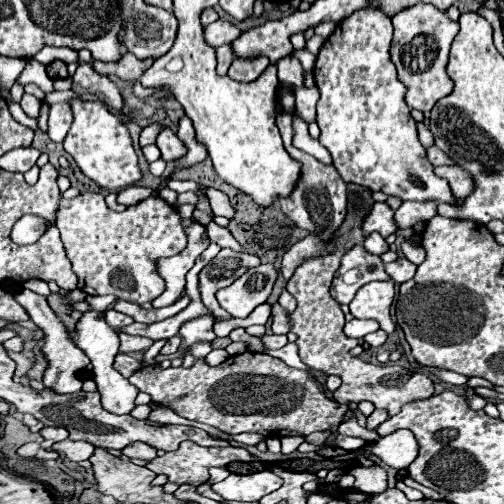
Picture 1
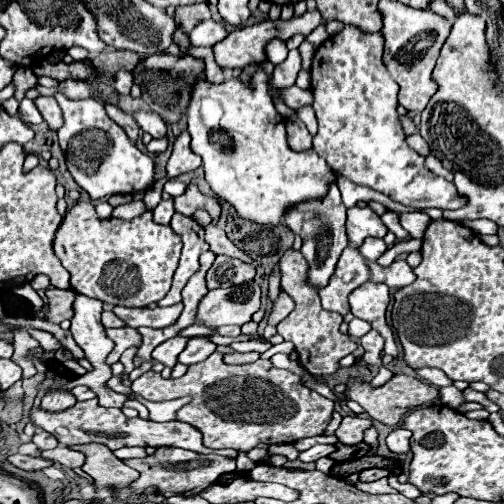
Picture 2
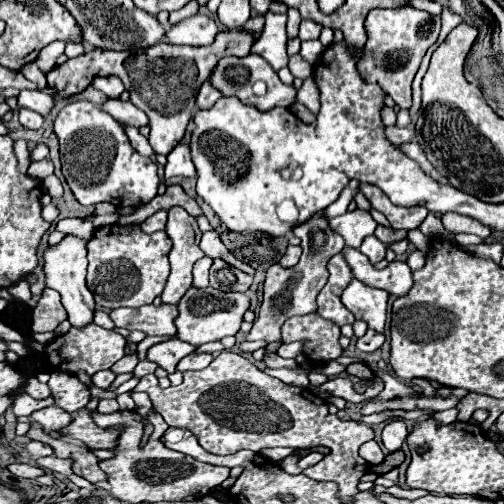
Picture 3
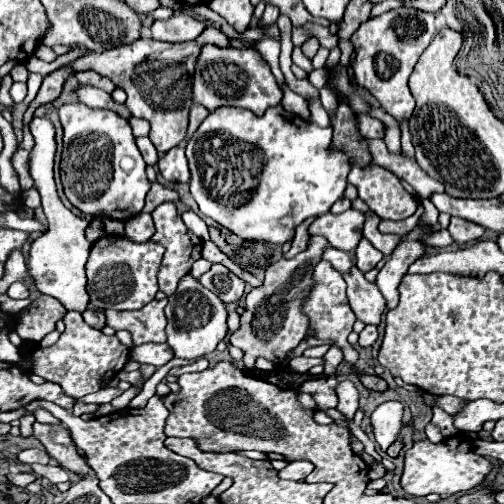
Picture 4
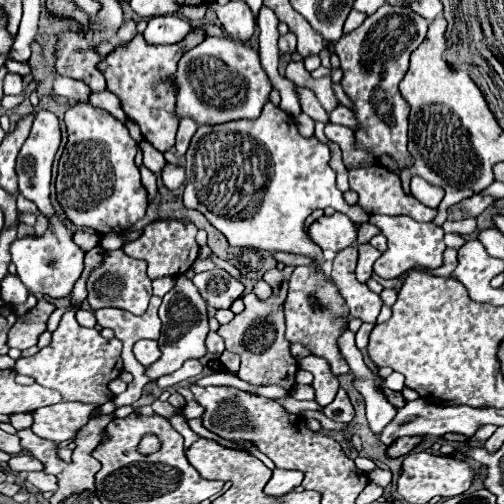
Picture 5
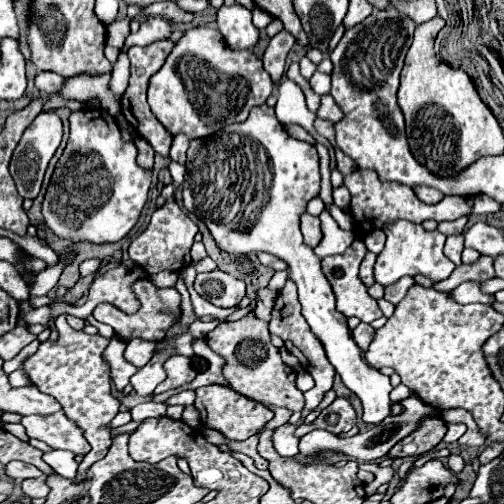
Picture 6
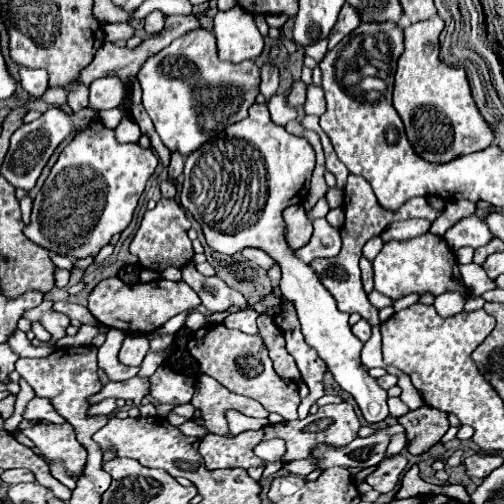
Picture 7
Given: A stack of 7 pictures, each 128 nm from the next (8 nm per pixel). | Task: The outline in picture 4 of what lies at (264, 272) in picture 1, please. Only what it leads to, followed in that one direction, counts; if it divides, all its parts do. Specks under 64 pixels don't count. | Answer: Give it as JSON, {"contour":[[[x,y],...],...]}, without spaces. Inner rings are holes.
{"contour":[[[190,274],[180,282],[180,288],[174,296],[168,298],[166,306],[166,334],[168,344],[174,348],[174,356],[178,358],[202,358],[216,350],[216,344],[228,336],[228,306],[208,288],[204,288]]]}

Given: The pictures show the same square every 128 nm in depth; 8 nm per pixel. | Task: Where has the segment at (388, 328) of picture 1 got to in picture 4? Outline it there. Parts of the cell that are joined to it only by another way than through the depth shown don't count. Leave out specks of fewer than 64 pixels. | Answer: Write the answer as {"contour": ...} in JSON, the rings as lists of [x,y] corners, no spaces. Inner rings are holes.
{"contour":[[[352,268],[348,274],[344,274],[344,280],[348,282],[348,304],[356,318],[364,324],[378,326],[386,308],[386,300],[378,286],[368,282],[358,268]]]}

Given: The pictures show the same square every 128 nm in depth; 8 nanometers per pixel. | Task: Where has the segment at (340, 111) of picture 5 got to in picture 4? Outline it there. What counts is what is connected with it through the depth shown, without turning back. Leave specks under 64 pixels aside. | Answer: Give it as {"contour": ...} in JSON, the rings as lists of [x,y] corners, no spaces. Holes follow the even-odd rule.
{"contour":[[[358,114],[358,128],[366,138],[384,138],[384,134],[386,134],[384,124],[366,114]]]}

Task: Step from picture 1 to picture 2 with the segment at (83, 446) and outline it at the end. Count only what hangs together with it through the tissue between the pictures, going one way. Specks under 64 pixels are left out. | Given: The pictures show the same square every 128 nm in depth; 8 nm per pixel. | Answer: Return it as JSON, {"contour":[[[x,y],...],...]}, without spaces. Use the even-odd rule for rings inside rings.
{"contour":[[[62,444],[56,446],[56,448],[52,448],[52,450],[44,450],[42,456],[48,458],[48,460],[54,460],[58,464],[62,464],[64,468],[80,468],[84,464],[84,460],[86,460],[82,452],[78,452],[74,448],[68,448],[68,446],[62,446]]]}

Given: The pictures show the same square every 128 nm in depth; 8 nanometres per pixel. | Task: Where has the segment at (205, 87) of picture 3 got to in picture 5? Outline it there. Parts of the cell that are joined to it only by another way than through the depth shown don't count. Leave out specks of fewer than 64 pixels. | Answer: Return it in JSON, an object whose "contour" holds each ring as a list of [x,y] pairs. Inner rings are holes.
{"contour":[[[182,118],[180,120],[180,128],[178,128],[178,136],[176,136],[176,146],[174,146],[180,156],[186,154],[188,144],[190,144],[196,128],[198,128],[198,124],[196,124],[194,118]]]}

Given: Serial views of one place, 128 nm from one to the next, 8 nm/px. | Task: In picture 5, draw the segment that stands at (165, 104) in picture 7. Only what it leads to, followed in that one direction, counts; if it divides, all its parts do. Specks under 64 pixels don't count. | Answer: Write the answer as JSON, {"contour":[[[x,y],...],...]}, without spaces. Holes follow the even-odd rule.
{"contour":[[[208,36],[202,44],[186,52],[178,62],[176,72],[178,100],[176,112],[180,118],[192,116],[198,124],[222,124],[240,118],[258,118],[262,106],[270,100],[270,78],[260,66],[260,56],[244,42],[232,38]]]}

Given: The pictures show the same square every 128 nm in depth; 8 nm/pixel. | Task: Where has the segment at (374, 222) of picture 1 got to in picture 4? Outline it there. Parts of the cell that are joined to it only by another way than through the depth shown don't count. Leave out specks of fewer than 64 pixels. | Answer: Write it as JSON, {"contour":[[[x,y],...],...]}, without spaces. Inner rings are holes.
{"contour":[[[354,208],[342,212],[342,214],[322,214],[318,216],[310,226],[308,232],[320,234],[328,238],[328,242],[338,248],[338,250],[356,250],[360,238],[362,238],[362,228],[364,228],[366,216]]]}

